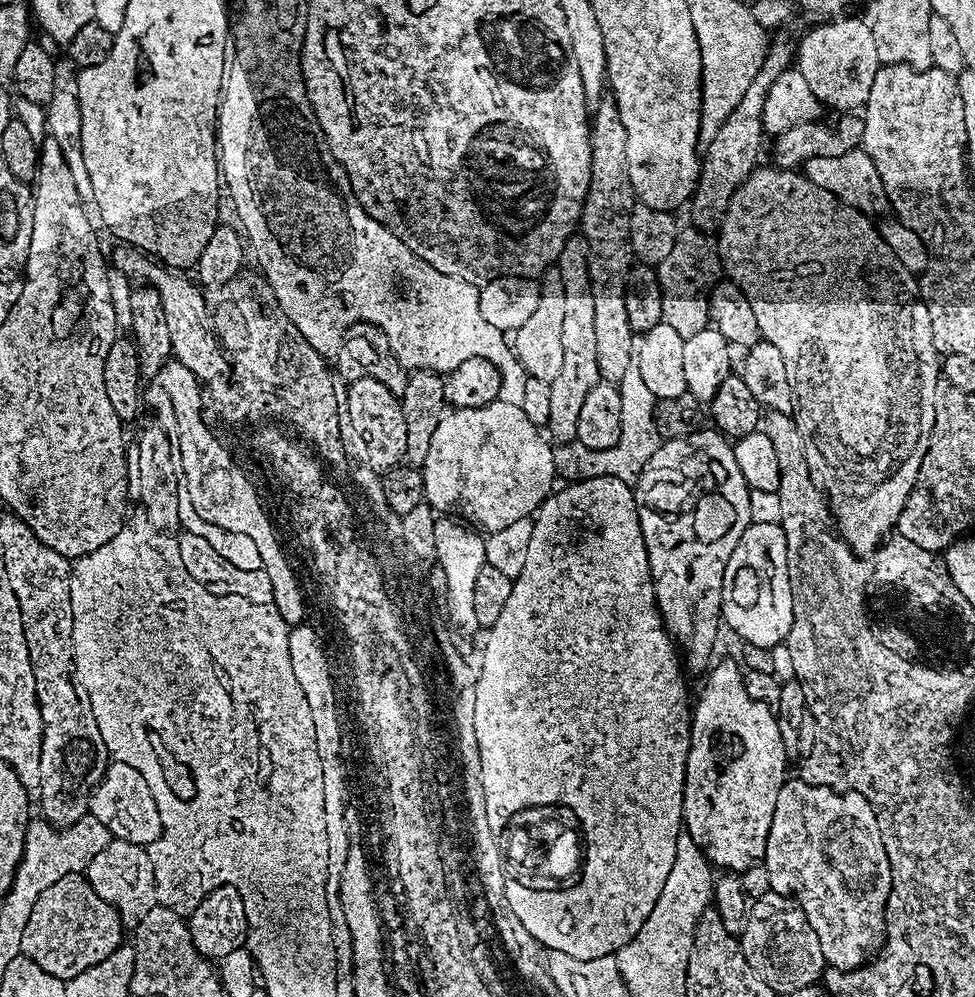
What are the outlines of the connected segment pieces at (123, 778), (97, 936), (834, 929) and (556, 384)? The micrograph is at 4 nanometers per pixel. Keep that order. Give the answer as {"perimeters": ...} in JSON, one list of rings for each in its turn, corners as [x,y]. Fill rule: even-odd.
{"perimeters":[[[[112,760],[104,777],[96,783],[87,797],[88,811],[106,830],[118,840],[152,846],[164,834],[162,818],[154,806],[154,794],[150,794],[148,780],[142,778],[134,766],[126,766],[122,760]]],[[[77,874],[62,878],[59,882],[54,882],[50,890],[42,890],[38,902],[34,902],[34,910],[30,910],[30,922],[26,922],[26,930],[22,930],[21,953],[29,956],[46,974],[56,976],[62,981],[69,981],[78,974],[82,974],[90,966],[110,958],[116,948],[121,947],[120,940],[126,935],[125,929],[120,923],[120,916],[113,908],[98,894],[94,892],[94,886],[83,875]]],[[[799,778],[785,779],[783,786],[778,790],[778,802],[768,831],[768,845],[764,848],[762,865],[768,871],[767,887],[773,892],[793,897],[800,903],[800,908],[806,914],[814,934],[818,934],[825,965],[838,972],[853,972],[856,968],[865,967],[870,957],[883,949],[884,911],[888,908],[888,900],[892,896],[892,863],[890,858],[886,858],[886,846],[877,843],[876,840],[870,843],[870,848],[874,847],[874,866],[860,864],[860,860],[832,860],[832,846],[830,856],[826,848],[826,804],[864,804],[860,808],[860,814],[864,816],[858,818],[872,816],[872,813],[867,813],[866,798],[862,798],[862,794],[838,792],[834,788],[808,784]]],[[[576,264],[566,275],[566,323],[562,326],[562,374],[550,383],[550,418],[546,428],[551,439],[556,442],[572,442],[577,439],[579,415],[582,414],[582,402],[595,384],[601,383],[598,368],[598,337],[594,334],[594,298],[587,267]],[[556,439],[556,440],[555,440]]]]}

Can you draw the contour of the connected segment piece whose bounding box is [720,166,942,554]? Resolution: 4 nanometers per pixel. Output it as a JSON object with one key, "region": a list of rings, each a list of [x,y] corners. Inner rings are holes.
{"region":[[[764,166],[753,169],[738,191],[734,200],[734,211],[720,228],[720,252],[724,255],[725,266],[728,267],[727,279],[740,287],[752,300],[761,337],[778,346],[778,350],[782,350],[782,358],[786,358],[786,370],[794,401],[794,419],[802,434],[802,442],[806,442],[806,461],[809,462],[812,477],[828,499],[834,528],[855,553],[871,554],[881,547],[882,541],[889,535],[887,532],[892,532],[897,527],[897,520],[903,514],[908,497],[912,495],[912,489],[916,486],[920,467],[928,457],[936,417],[936,398],[942,388],[942,356],[936,351],[934,330],[930,326],[928,300],[920,297],[919,282],[912,277],[912,272],[908,269],[911,267],[897,255],[887,239],[881,233],[880,236],[876,233],[875,226],[868,221],[869,217],[860,209],[853,208],[851,204],[836,199],[834,193],[819,188],[799,171],[784,171],[788,172],[779,172],[776,168]],[[772,268],[808,268],[804,276],[796,276],[796,292],[788,292],[788,300],[816,300],[816,304],[812,304],[812,312],[808,312],[808,324],[796,324],[796,328],[792,328],[788,336],[780,336],[780,312],[772,316],[772,304],[764,300],[764,296],[768,296],[768,284],[776,280],[776,276],[772,276]]]}

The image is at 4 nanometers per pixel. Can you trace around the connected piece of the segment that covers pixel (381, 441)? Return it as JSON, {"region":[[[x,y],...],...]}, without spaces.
{"region":[[[364,377],[349,385],[348,416],[356,433],[361,434],[366,454],[365,464],[371,471],[383,474],[397,467],[407,455],[406,418],[403,403],[377,379]]]}

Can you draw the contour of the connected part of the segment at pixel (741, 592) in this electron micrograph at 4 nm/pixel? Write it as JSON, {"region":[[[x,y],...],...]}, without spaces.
{"region":[[[755,522],[749,524],[736,547],[734,571],[730,576],[730,595],[722,605],[722,620],[746,643],[753,644],[756,648],[783,645],[794,627],[797,619],[796,600],[792,597],[794,576],[792,572],[788,573],[788,564],[790,568],[787,536],[781,525]]]}

